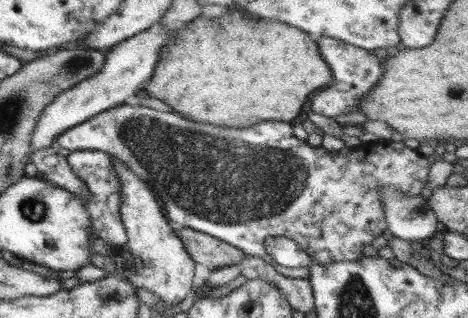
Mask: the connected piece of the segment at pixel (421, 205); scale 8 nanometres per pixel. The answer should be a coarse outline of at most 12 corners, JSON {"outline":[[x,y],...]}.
{"outline":[[380,190],[386,229],[431,238],[437,217],[420,195]]}

